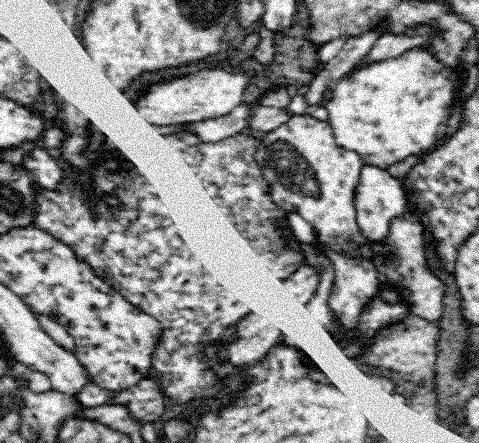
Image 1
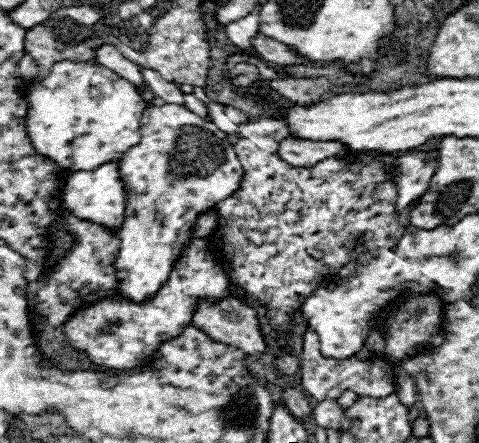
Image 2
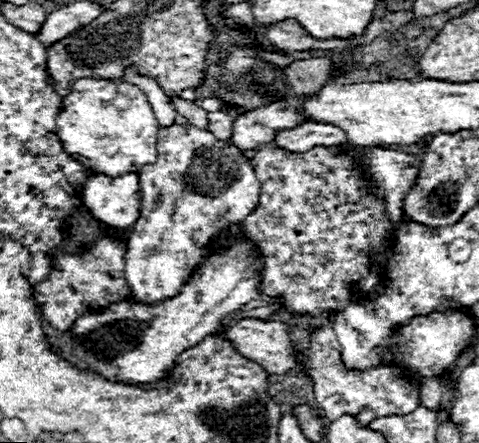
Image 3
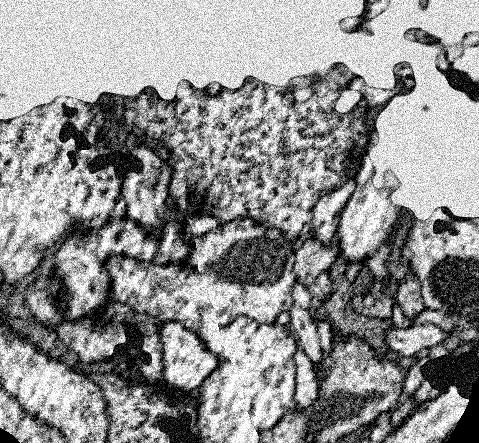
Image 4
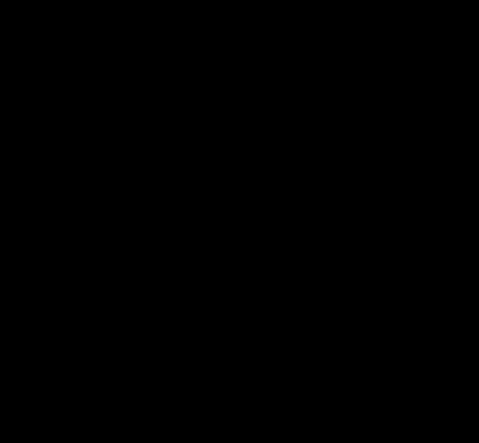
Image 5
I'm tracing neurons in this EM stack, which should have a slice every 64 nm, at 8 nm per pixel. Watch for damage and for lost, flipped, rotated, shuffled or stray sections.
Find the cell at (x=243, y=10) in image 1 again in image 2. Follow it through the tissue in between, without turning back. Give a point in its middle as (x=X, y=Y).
(x=270, y=50)

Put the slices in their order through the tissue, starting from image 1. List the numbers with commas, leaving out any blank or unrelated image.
1, 4, 2, 3

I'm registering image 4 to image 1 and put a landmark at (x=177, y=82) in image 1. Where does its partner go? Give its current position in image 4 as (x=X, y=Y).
(x=389, y=212)

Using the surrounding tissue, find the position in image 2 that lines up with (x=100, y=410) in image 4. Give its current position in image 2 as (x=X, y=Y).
(x=7, y=247)

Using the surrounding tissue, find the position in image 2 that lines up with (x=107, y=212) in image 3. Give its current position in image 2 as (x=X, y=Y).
(x=92, y=208)

